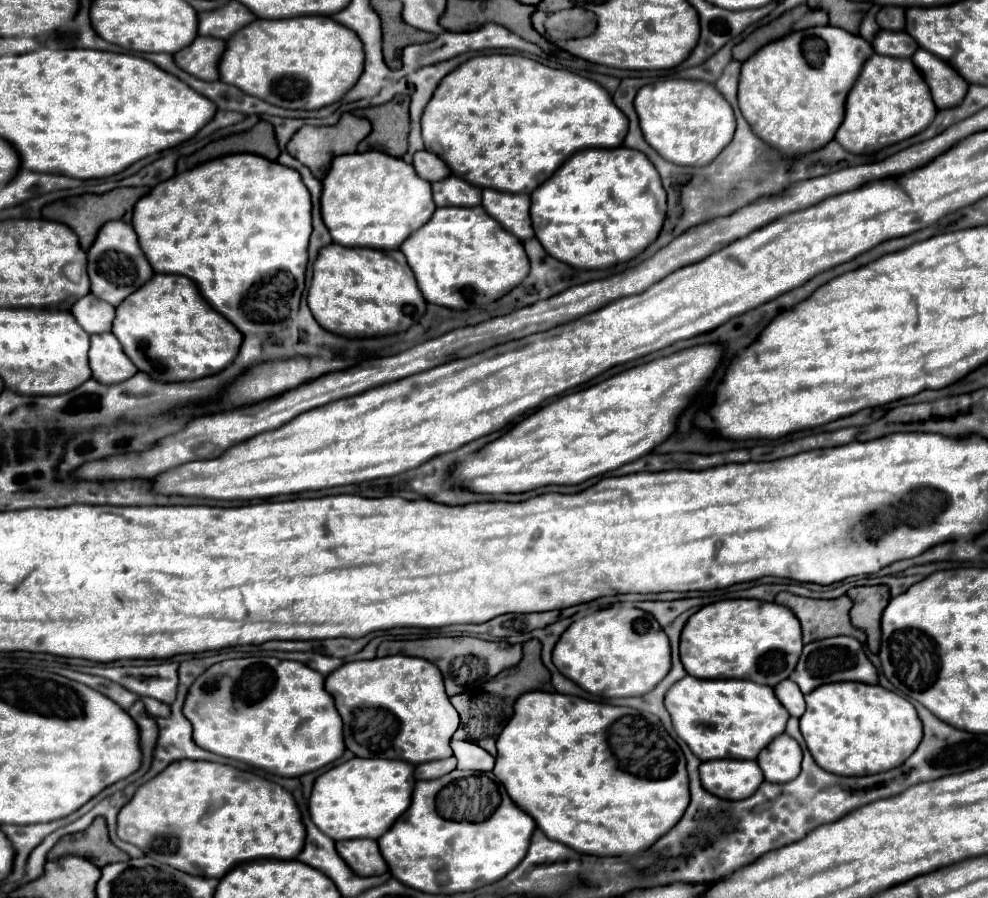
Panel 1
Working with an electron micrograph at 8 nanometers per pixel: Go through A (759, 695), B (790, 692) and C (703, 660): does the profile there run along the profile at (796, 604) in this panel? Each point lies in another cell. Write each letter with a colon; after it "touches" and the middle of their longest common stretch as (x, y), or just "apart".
A: apart
B: apart
C: touches (795, 617)

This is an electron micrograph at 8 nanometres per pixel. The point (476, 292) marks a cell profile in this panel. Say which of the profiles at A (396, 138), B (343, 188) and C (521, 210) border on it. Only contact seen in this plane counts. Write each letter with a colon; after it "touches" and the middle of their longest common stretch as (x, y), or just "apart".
A: apart
B: touches (417, 228)
C: touches (501, 225)

